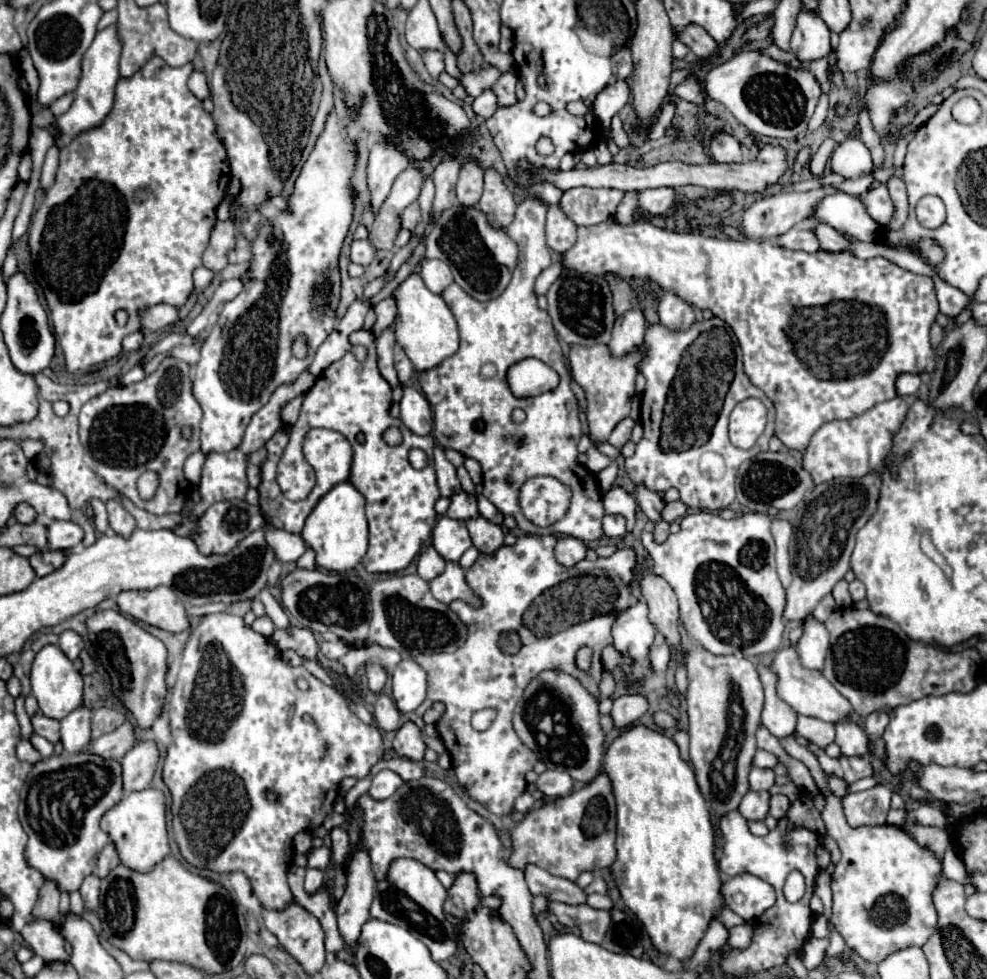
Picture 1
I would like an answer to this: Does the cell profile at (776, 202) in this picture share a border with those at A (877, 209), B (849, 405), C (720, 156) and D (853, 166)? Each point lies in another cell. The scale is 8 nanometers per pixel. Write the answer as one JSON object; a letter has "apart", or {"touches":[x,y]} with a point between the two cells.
{"A":{"touches":[867,190]},"B":{"touches":[758,239]},"C":"apart","D":{"touches":[858,178]}}

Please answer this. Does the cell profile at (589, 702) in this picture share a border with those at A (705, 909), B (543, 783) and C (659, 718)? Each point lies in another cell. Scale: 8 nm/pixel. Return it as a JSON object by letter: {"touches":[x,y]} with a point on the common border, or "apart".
{"A":{"touches":[601,760]},"B":{"touches":[565,771]},"C":"apart"}

